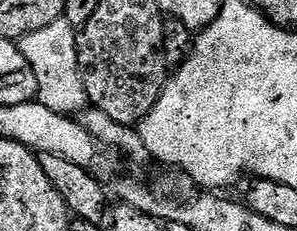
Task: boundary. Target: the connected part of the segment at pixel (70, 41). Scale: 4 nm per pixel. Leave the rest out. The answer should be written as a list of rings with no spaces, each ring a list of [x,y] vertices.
[[[64,17],[53,21],[53,25],[46,29],[37,29],[37,33],[29,33],[24,39],[18,40],[21,53],[25,53],[25,61],[29,61],[37,77],[37,101],[61,114],[75,115],[88,106],[77,61],[76,34],[76,28]]]

